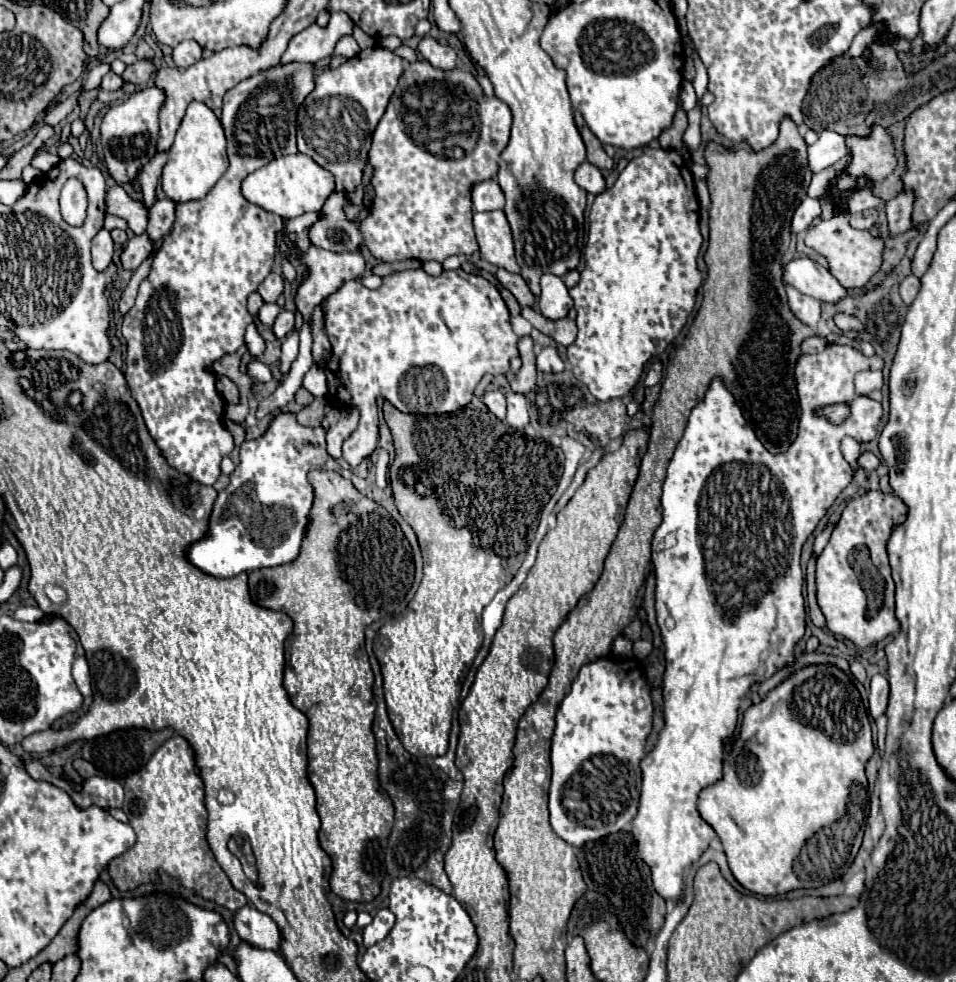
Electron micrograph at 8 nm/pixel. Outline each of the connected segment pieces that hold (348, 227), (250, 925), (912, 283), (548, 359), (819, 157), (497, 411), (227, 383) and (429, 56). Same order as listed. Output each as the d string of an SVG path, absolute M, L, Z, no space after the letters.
M333 192L323 208L319 210L317 222L309 228L309 240L313 246L319 246L323 250L333 250L337 254L359 250L363 248L363 238L359 230L359 222L347 218L343 212L345 206L345 194Z
M245 906L235 914L235 930L245 942L261 946L261 950L277 950L281 954L281 932L277 924L253 906Z
M907 276L901 284L899 284L899 292L901 292L901 298L903 298L903 302L909 306L913 300L915 300L915 296L917 296L917 292L919 292L919 278L917 276Z
M545 346L537 354L537 370L543 370L543 372L561 372L563 366L565 364L563 364L563 360L559 358L559 354L557 354L557 350L553 346Z
M823 130L819 134L819 140L809 146L809 170L813 174L817 174L817 172L833 166L835 162L839 162L845 154L847 154L845 138L837 132Z
M487 390L487 392L481 396L481 400L485 402L485 406L487 406L501 422L505 422L505 396L503 396L503 392L499 392L499 390Z
M215 376L215 382L217 382L217 392L219 392L227 402L237 402L237 400L239 400L237 386L235 386L227 376Z
M431 36L421 38L421 42L419 42L417 48L419 48L421 56L423 56L427 62L431 62L435 68L451 70L451 68L457 66L457 54L455 54L455 50L453 50L451 46L439 44L439 42L437 42L435 38L431 38Z

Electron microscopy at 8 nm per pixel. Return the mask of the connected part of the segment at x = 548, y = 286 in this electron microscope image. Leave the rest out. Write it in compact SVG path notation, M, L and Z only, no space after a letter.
M543 274L541 276L541 296L539 296L541 314L549 320L559 320L567 316L571 306L573 306L573 300L569 296L569 290L563 278L555 274Z

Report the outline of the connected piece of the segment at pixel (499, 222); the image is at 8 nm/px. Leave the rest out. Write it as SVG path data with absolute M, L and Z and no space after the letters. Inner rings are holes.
M503 210L481 212L481 214L475 212L473 226L475 226L481 258L499 268L505 268L507 272L517 274L519 266L515 262L513 236L511 236L511 228Z

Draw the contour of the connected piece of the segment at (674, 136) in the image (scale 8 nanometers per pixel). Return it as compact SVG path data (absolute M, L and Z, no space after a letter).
M679 104L679 110L677 110L677 114L675 114L675 118L673 118L671 128L667 128L667 130L661 134L661 138L659 138L661 148L663 148L663 150L677 150L677 152L679 152L681 146L683 146L681 138L683 138L685 128L687 128L687 114L681 110L681 104Z

